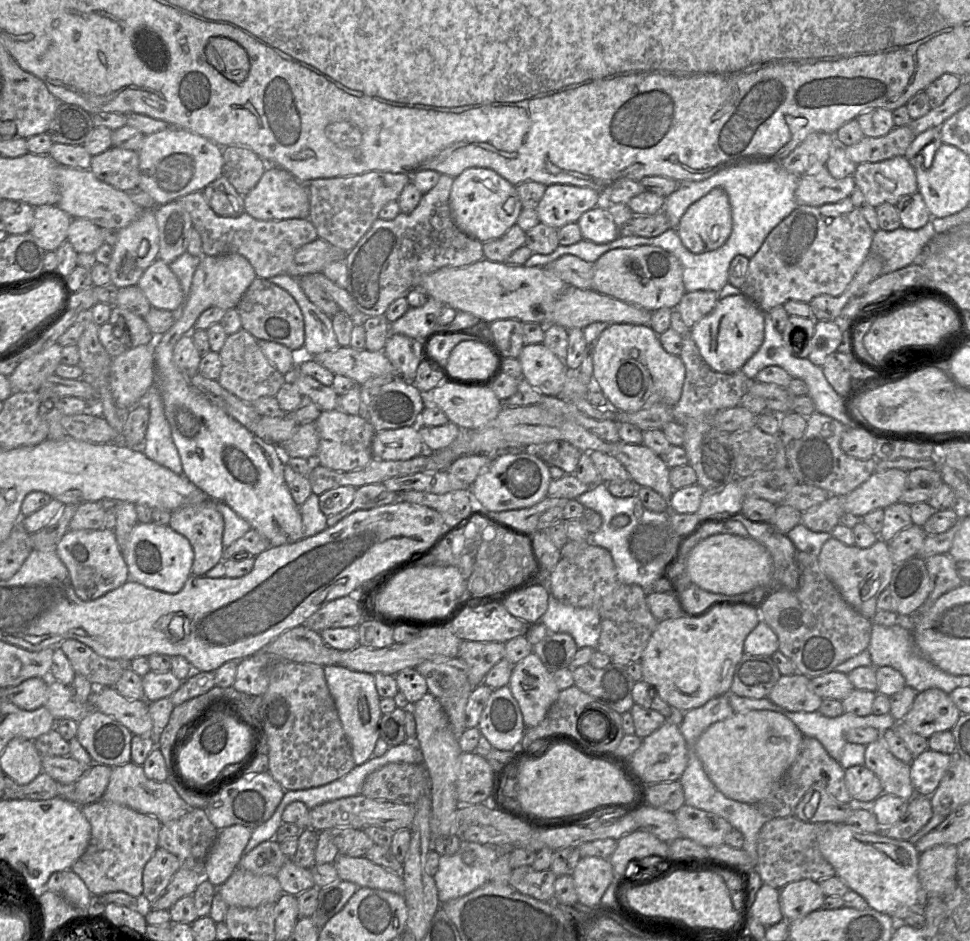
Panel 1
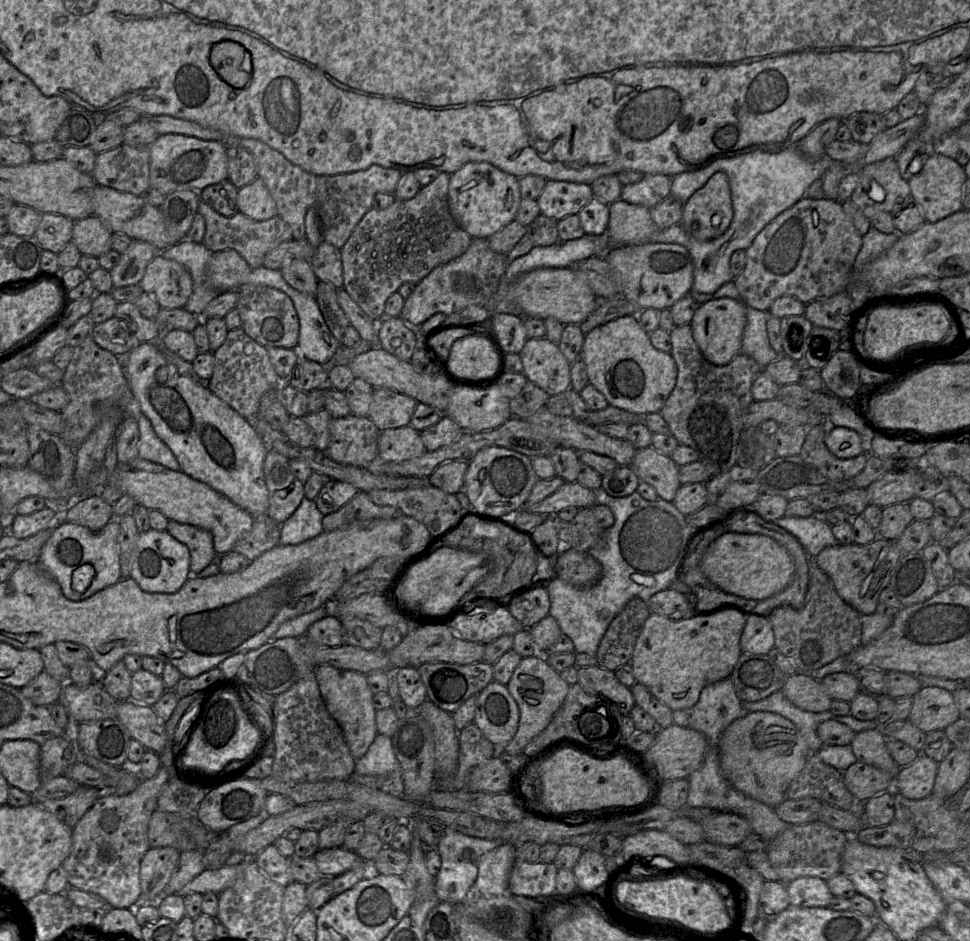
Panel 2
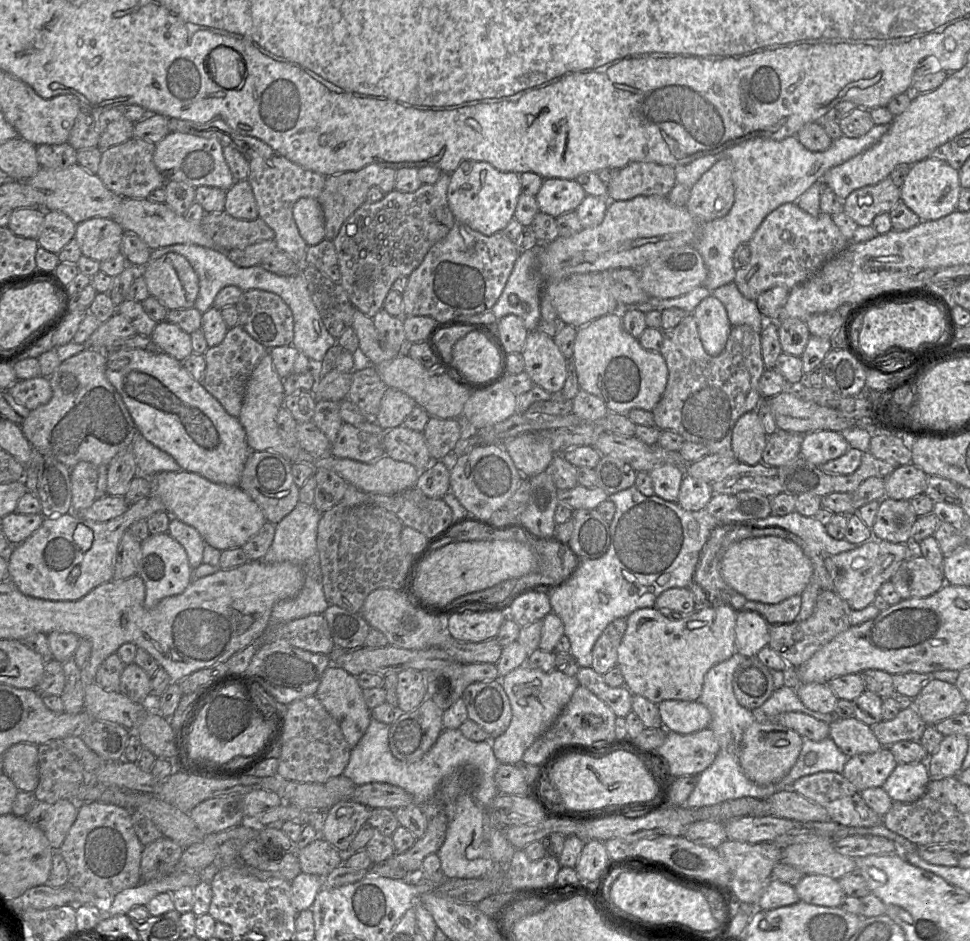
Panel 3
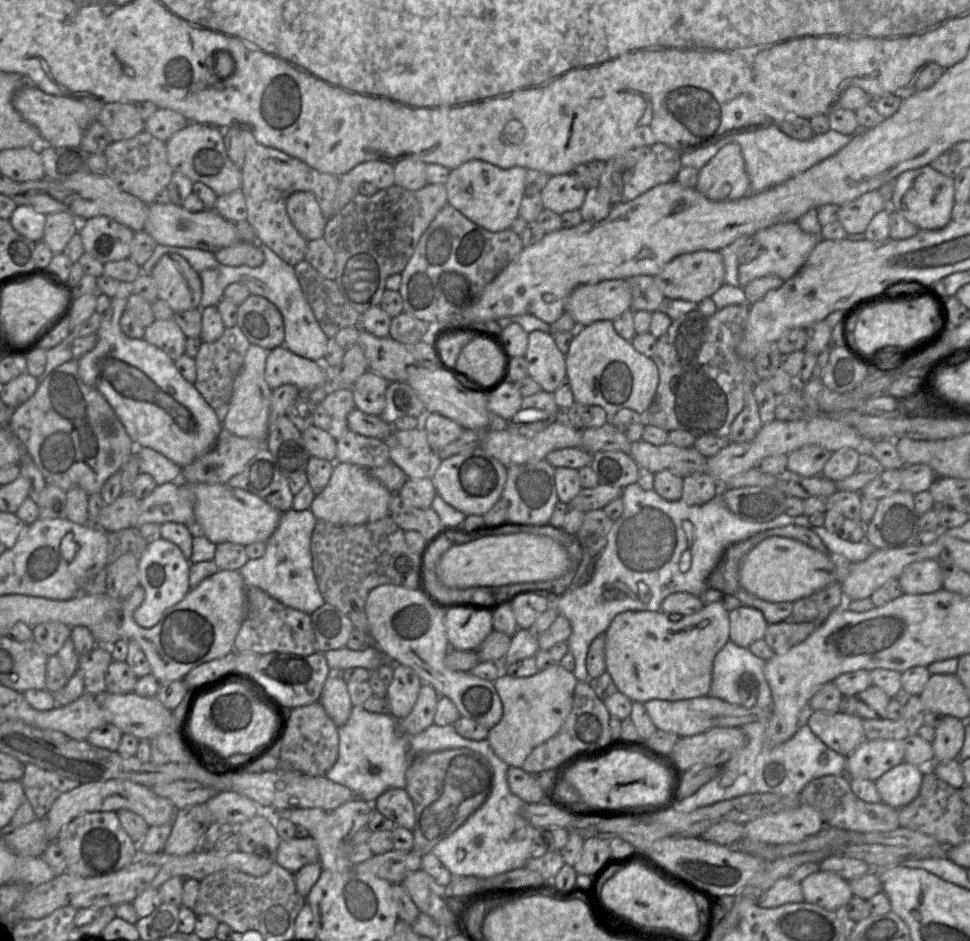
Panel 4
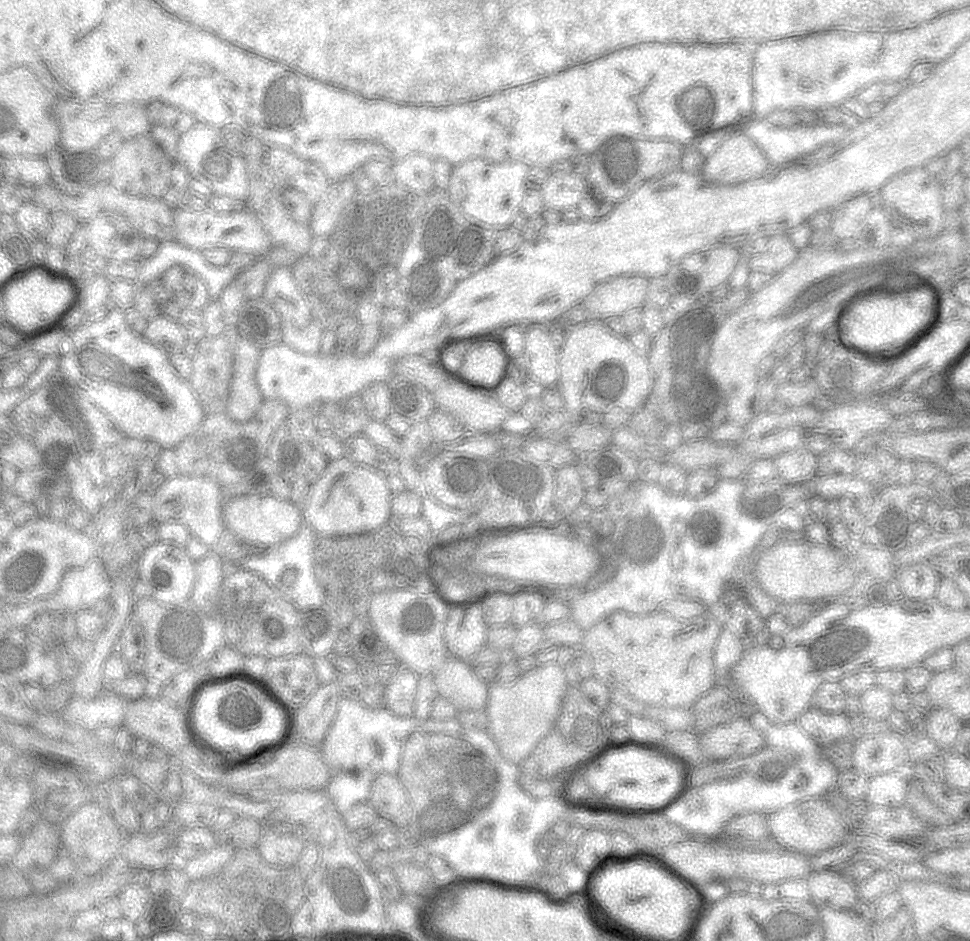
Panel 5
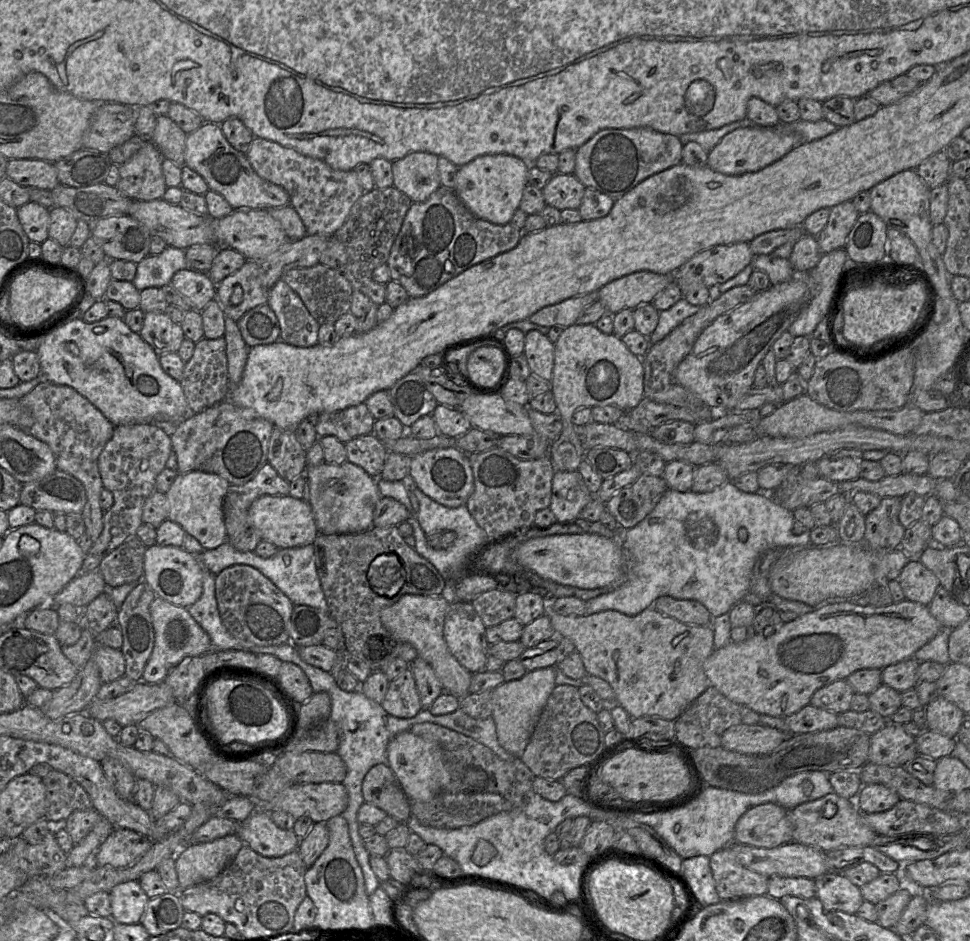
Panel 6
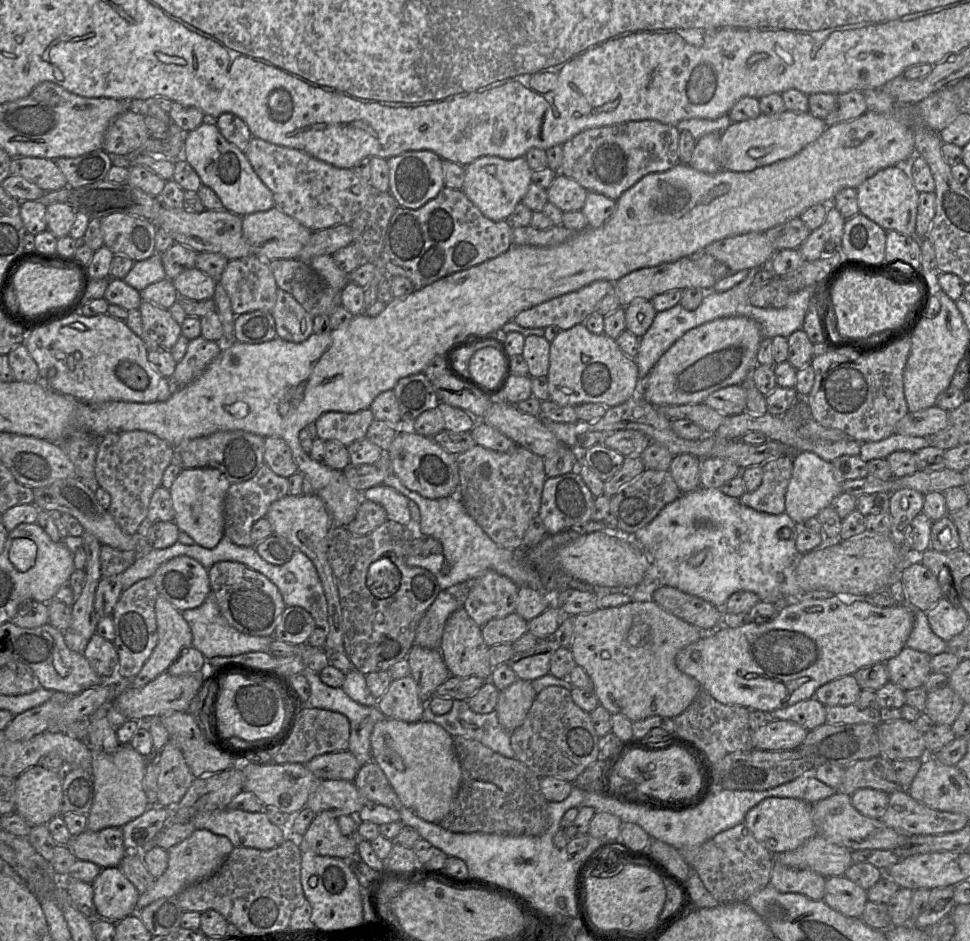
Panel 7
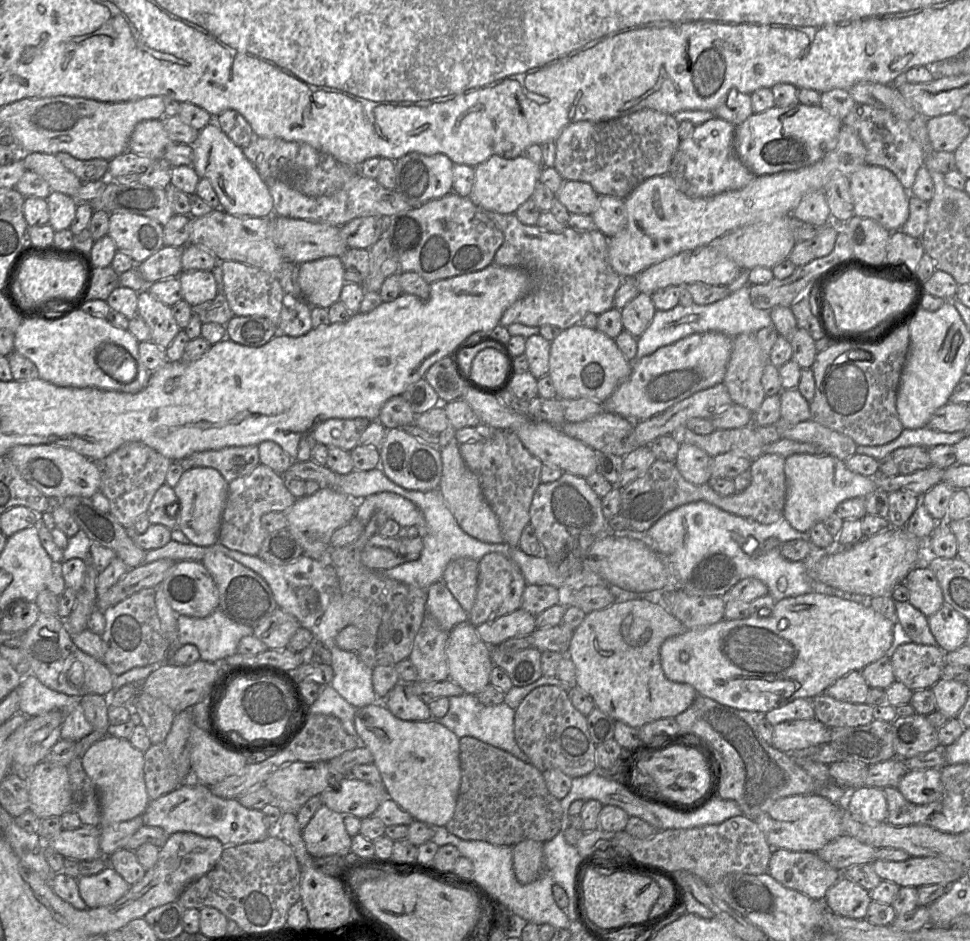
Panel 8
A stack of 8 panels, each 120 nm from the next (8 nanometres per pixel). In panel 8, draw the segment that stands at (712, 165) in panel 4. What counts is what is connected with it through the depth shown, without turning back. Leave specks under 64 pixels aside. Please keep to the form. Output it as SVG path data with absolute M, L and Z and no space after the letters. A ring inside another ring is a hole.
M775 105L751 114L736 126L734 150L741 162L756 176L798 170L817 163L836 147L842 125L842 120L820 105Z

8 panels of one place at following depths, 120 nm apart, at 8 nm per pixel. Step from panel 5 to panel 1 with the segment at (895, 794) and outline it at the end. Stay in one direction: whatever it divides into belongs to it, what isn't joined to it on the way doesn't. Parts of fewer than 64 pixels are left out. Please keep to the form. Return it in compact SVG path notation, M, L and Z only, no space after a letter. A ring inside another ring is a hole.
M930 749L910 763L910 779L915 794L931 797L951 765L953 756Z

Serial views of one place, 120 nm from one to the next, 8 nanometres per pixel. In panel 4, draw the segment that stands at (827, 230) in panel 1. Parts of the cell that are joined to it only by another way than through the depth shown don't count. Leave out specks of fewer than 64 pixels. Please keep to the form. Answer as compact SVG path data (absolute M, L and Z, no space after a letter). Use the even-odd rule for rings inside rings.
M797 222L774 224L759 230L753 237L759 245L759 252L751 262L738 266L738 281L741 287L763 276L778 276L784 281L788 280L800 270L820 241L819 235L802 231Z

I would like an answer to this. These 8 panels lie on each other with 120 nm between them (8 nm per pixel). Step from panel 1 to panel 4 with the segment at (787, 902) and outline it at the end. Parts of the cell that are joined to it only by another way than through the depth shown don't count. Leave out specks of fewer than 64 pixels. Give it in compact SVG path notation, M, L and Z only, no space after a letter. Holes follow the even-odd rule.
M818 871L800 882L804 900L828 911L841 911L853 893L849 881L829 871Z

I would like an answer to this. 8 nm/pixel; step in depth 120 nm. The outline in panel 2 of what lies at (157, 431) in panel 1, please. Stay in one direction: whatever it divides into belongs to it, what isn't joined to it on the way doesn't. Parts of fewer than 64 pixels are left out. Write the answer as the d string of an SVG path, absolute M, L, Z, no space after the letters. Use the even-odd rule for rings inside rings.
M139 413L138 457L160 464L170 470L181 471L180 464L169 447L157 436L151 422Z

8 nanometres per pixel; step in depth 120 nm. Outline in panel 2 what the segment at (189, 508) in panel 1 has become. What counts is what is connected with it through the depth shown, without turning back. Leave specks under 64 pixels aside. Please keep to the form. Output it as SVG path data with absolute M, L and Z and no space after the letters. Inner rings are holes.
M169 520L166 531L188 547L192 572L199 573L212 562L216 552L211 532L175 520Z

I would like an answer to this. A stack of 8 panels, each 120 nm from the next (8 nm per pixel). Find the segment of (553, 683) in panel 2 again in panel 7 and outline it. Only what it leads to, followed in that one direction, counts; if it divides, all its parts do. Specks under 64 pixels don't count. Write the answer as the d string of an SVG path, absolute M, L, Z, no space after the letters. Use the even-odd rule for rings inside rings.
M521 679L499 693L495 711L504 730L512 733L522 725L536 695L531 682Z

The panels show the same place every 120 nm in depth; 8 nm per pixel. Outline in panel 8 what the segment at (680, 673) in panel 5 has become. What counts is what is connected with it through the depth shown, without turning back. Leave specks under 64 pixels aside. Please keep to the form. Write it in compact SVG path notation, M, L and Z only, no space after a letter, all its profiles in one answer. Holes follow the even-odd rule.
M657 596L650 600L637 598L616 601L605 609L588 613L574 631L566 654L576 667L575 686L589 694L603 713L636 729L659 719L677 717L693 704L698 693L690 684L676 683L665 676L660 649L665 640L685 630L681 621L660 604Z

